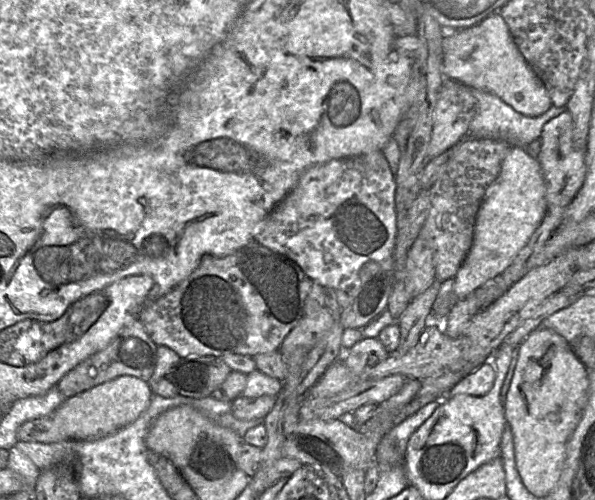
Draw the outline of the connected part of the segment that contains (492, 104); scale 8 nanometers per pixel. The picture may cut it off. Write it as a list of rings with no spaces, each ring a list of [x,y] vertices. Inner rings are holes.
[[[472,88],[473,94],[478,101],[478,112],[470,123],[469,134],[472,138],[492,139],[508,143],[512,147],[524,148],[541,135],[543,126],[551,119],[566,111],[566,107],[552,105],[545,113],[537,116],[529,116],[517,112],[498,96]]]

